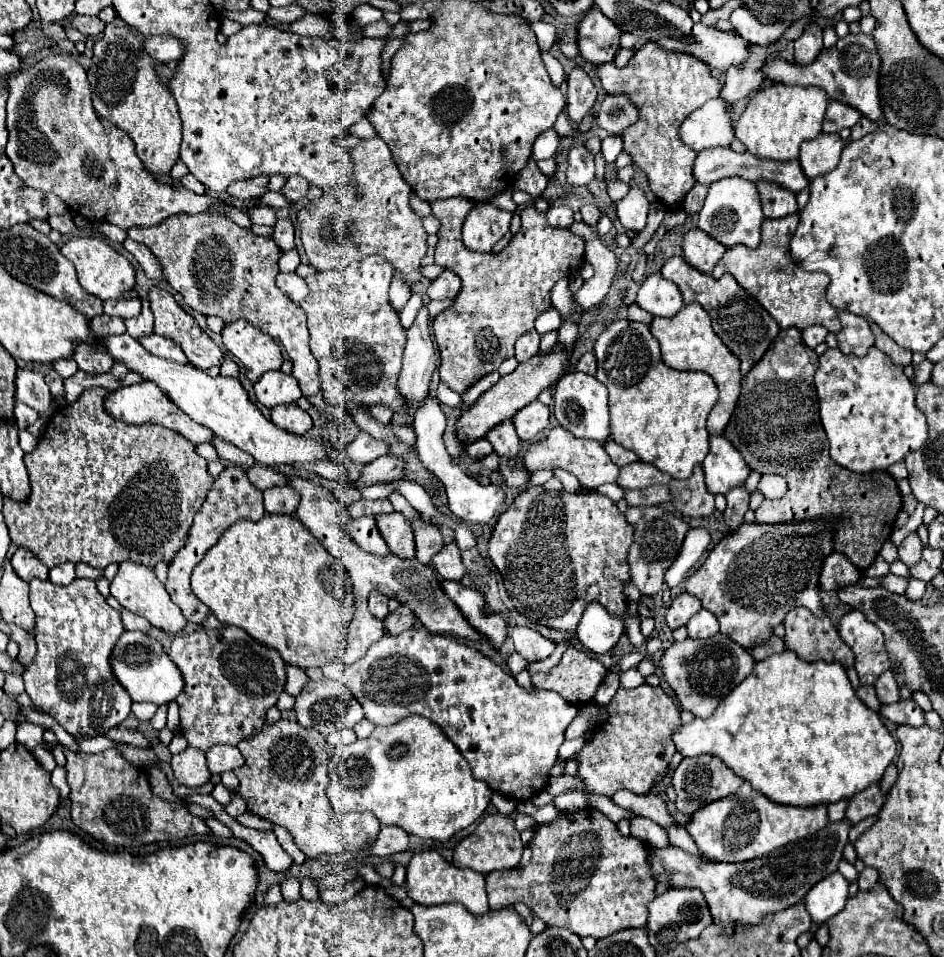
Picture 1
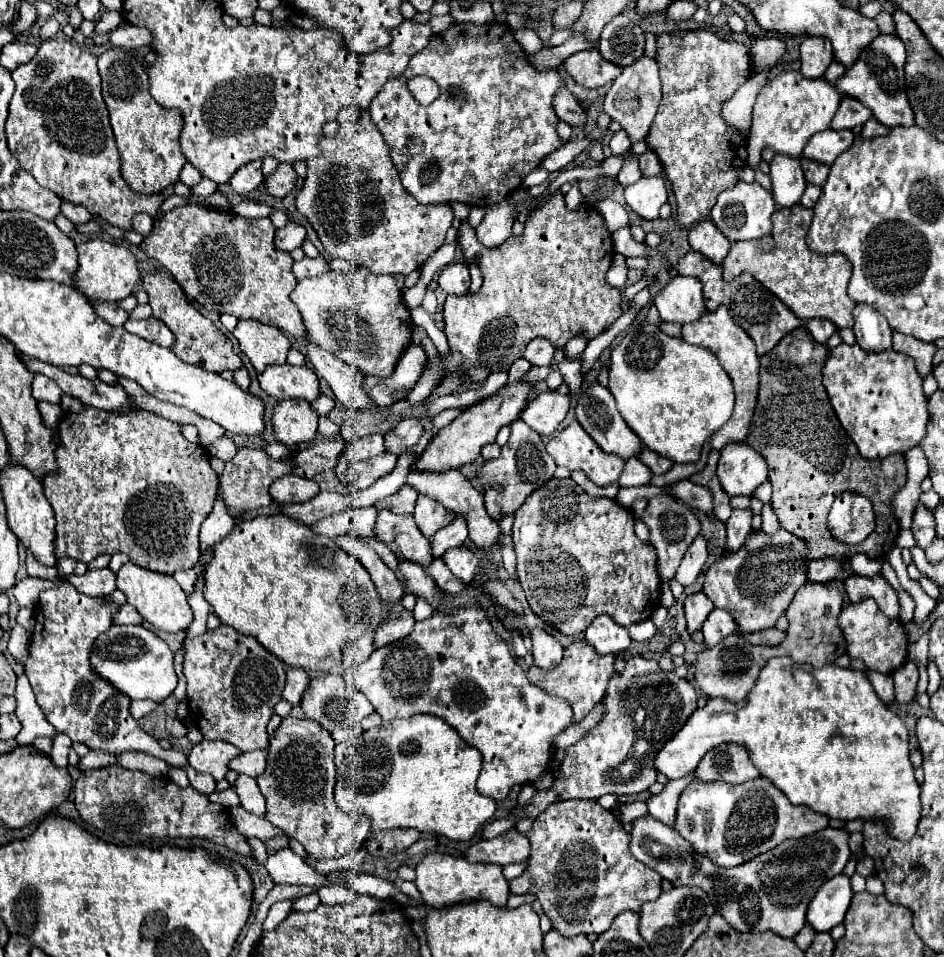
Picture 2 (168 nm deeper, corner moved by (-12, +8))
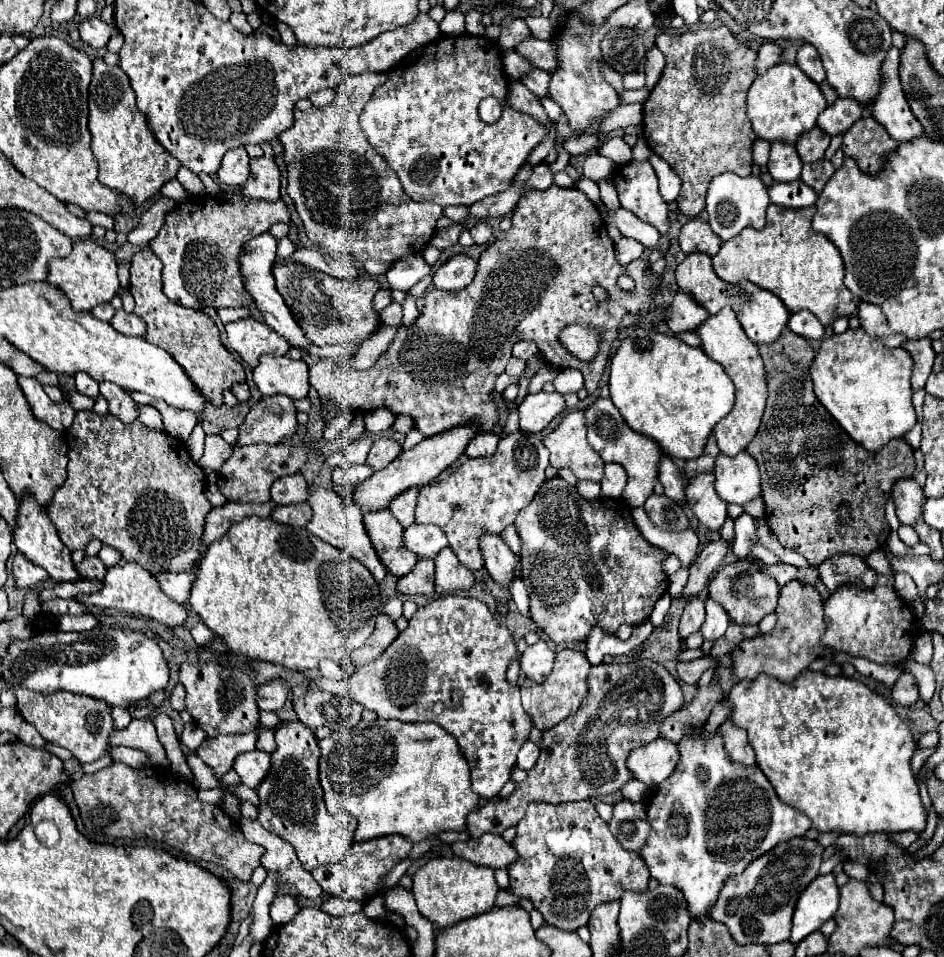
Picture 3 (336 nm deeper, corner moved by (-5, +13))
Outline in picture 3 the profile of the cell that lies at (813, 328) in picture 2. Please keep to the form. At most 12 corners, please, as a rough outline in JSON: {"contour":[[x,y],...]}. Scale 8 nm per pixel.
{"contour":[[808,312],[790,316],[788,328],[802,336],[820,340],[824,326]]}

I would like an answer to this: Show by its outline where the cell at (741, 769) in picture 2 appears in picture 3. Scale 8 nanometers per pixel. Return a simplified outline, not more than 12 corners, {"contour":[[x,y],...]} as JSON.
{"contour":[[732,722],[718,728],[730,760],[754,766],[746,732]]}

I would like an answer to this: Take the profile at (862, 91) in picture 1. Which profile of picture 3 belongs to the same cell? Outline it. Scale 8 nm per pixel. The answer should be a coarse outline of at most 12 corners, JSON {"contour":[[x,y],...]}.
{"contour":[[900,50],[882,62],[880,94],[872,116],[896,142],[922,136],[902,92]]}

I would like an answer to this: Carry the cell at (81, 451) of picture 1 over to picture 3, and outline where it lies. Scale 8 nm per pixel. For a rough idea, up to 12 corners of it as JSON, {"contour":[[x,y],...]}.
{"contour":[[76,412],[46,508],[152,574],[198,558],[206,476],[138,420]]}

